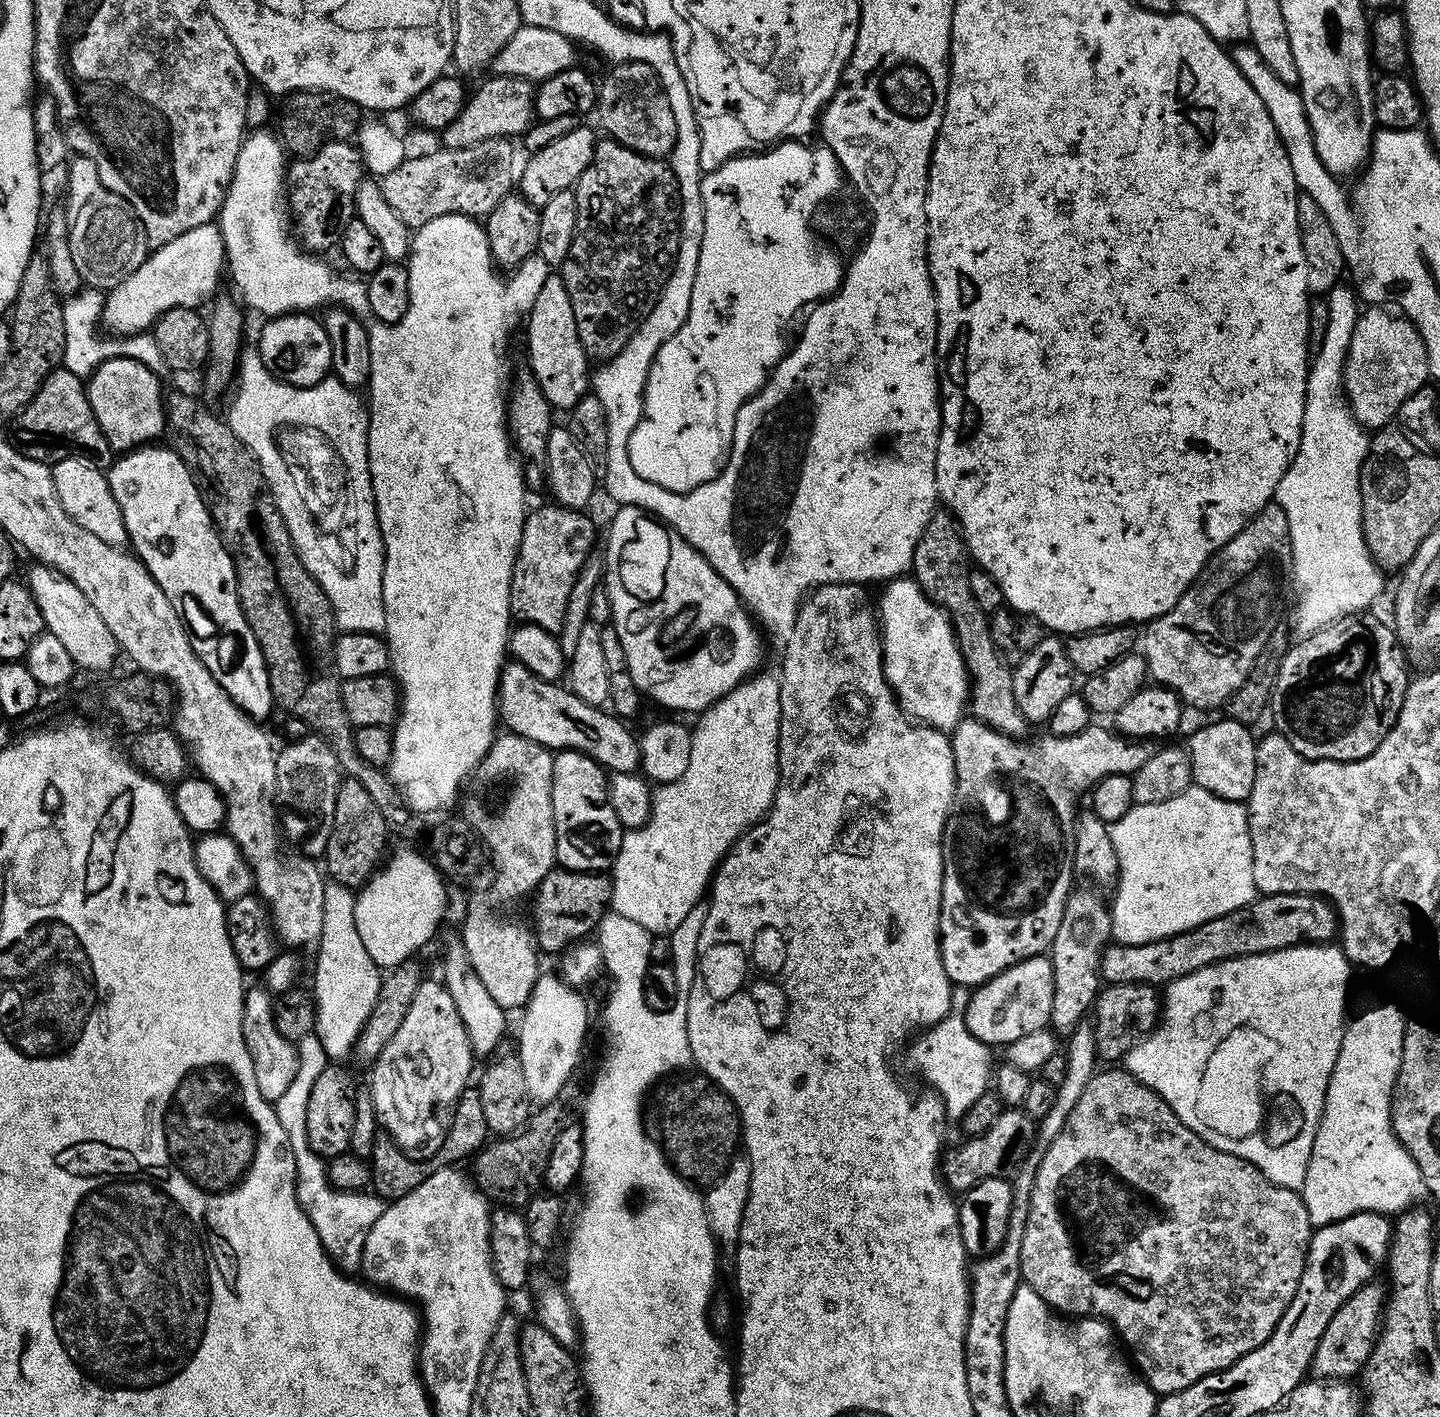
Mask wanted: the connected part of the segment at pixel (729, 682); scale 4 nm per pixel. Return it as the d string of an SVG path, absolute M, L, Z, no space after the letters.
M626 504L615 510L617 511L616 517L613 518L612 525L608 528L608 549L605 550L604 556L602 555L602 580L607 587L612 607L611 627L616 629L618 642L624 651L624 666L628 669L630 678L634 678L634 686L638 686L640 693L647 699L649 696L650 699L657 700L662 707L673 708L676 712L699 714L705 708L712 707L723 696L735 693L736 689L751 677L748 675L760 664L761 629L753 623L744 605L740 603L740 595L713 570L710 562L706 562L701 552L687 544L672 527L661 522L651 512L644 511L643 508L635 508Z

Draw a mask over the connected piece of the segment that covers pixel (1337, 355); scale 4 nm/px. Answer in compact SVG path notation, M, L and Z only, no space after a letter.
M1344 282L1330 289L1326 299L1329 322L1321 349L1311 357L1308 365L1298 454L1290 462L1286 474L1282 474L1274 497L1286 514L1290 530L1290 577L1296 583L1291 631L1296 631L1295 635L1300 638L1314 634L1338 618L1371 609L1384 588L1385 579L1368 552L1362 530L1360 471L1368 457L1370 436L1352 415L1344 394L1344 359L1362 308L1357 293Z

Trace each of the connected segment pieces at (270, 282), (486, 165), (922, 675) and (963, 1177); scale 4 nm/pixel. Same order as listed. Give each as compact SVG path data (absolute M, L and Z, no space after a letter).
M268 130L245 135L232 181L218 213L227 256L226 272L232 275L231 291L245 309L253 308L264 318L285 316L287 312L308 312L315 304L343 306L358 317L367 317L365 285L344 276L332 276L332 268L324 258L302 250L290 235L290 213L286 207L286 149L273 136Z
M490 138L486 142L478 142L474 146L465 148L444 148L440 152L428 152L425 156L409 155L396 170L386 174L379 181L382 194L386 202L406 222L409 229L415 230L422 227L439 216L458 214L473 218L486 218L506 198L514 188L514 168L512 172L512 144L508 138Z
M893 578L887 581L883 588L880 608L878 604L878 624L882 629L884 677L887 678L900 707L913 721L936 728L945 734L951 733L952 729L965 719L966 709L970 704L970 677L948 614L911 578Z
M1008 1106L1003 1112L998 1114L994 1126L986 1130L986 1134L981 1136L969 1136L961 1139L961 1144L957 1148L952 1148L943 1153L940 1162L940 1175L947 1187L953 1193L963 1194L972 1188L978 1182L986 1178L997 1175L1001 1171L1000 1167L1004 1164L1004 1155L1017 1144L1018 1147L1024 1148L1034 1136L1034 1124L1026 1113L1019 1107Z

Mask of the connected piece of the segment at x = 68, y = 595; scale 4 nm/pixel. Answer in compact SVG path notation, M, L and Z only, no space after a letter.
M39 562L32 564L33 568L26 575L26 583L32 597L38 602L38 610L44 619L44 626L47 631L54 634L54 638L59 638L62 646L66 646L66 651L70 653L70 658L74 658L77 669L88 672L104 672L116 660L118 656L118 645L114 634L102 622L102 614L90 606L90 598L74 586L63 574L54 568L49 568L47 564Z

